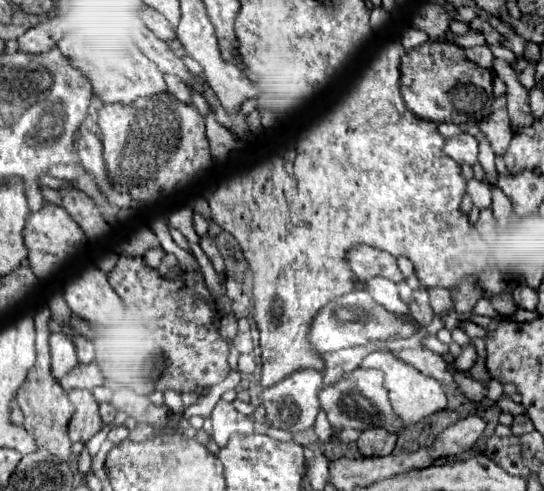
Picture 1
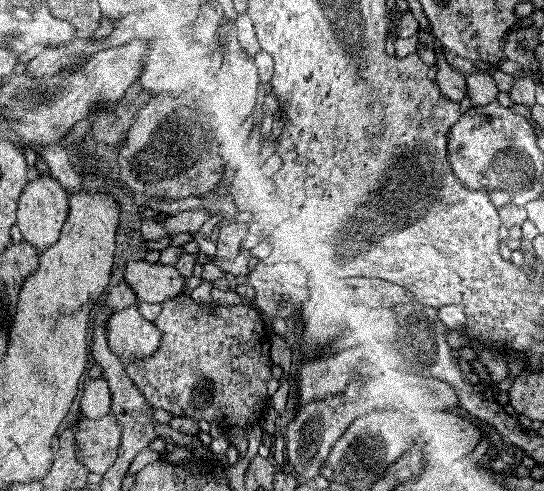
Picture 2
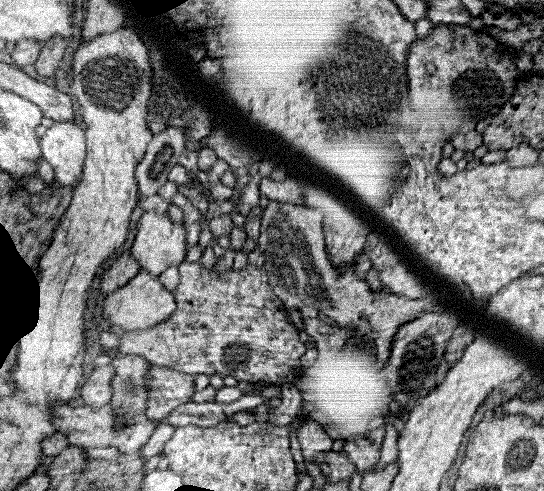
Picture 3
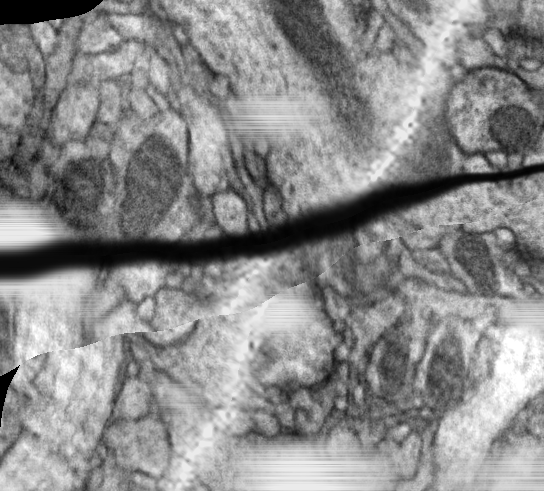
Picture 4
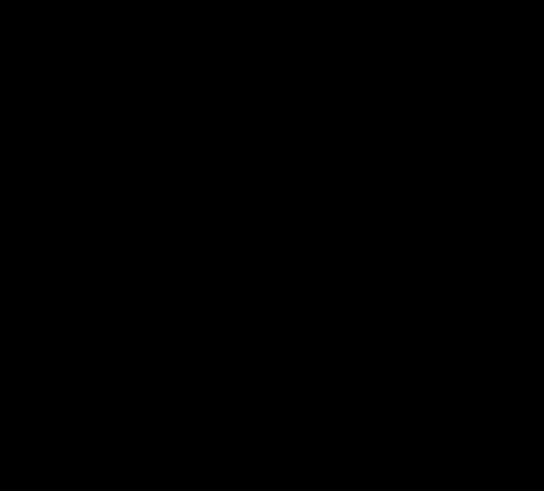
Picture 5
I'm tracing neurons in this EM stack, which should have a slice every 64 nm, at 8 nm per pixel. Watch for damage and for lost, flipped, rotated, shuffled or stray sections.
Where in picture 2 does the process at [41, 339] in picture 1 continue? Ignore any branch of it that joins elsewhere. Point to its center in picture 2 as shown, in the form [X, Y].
[66, 475]

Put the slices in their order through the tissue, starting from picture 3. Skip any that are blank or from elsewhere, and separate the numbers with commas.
3, 4, 2, 1

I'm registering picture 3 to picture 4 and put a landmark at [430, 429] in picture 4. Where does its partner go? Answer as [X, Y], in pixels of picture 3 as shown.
[400, 423]

